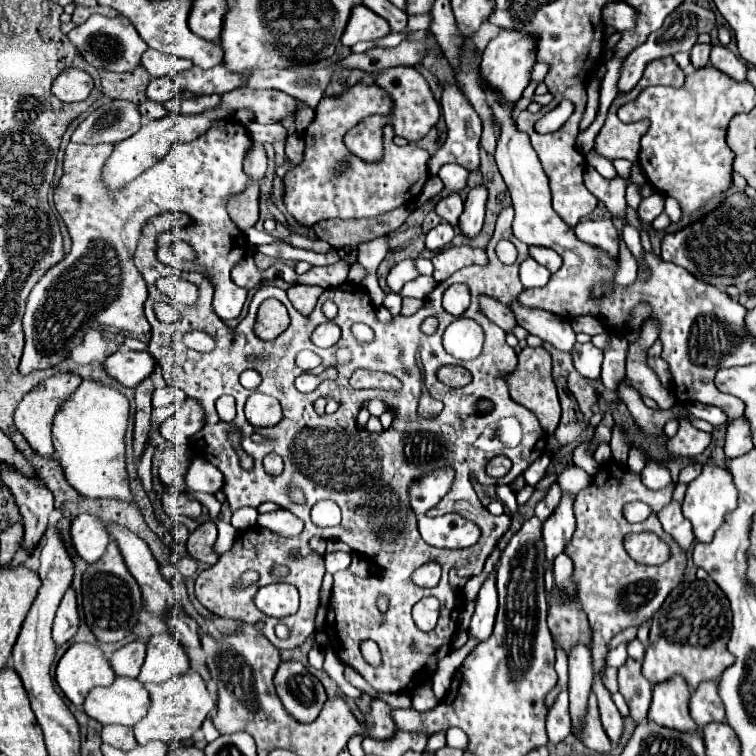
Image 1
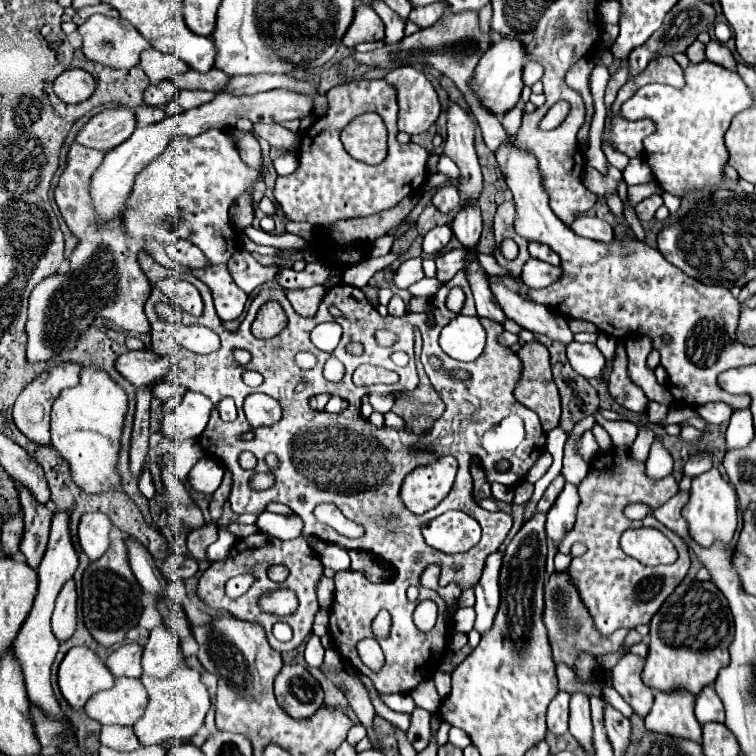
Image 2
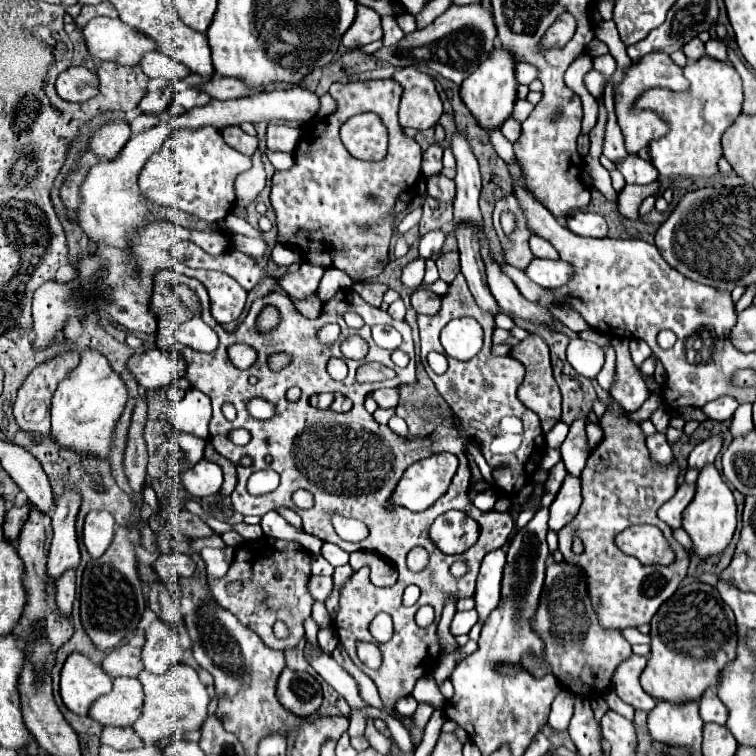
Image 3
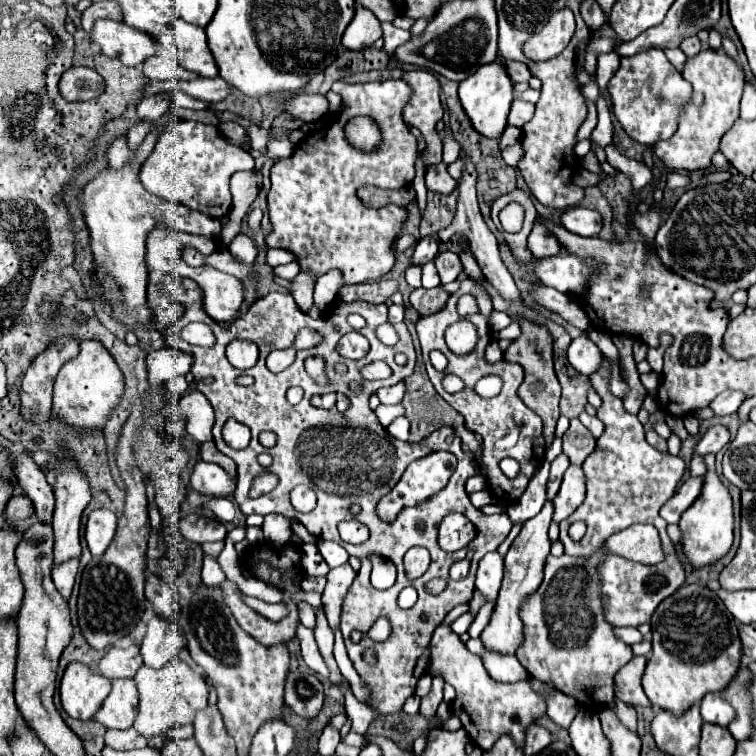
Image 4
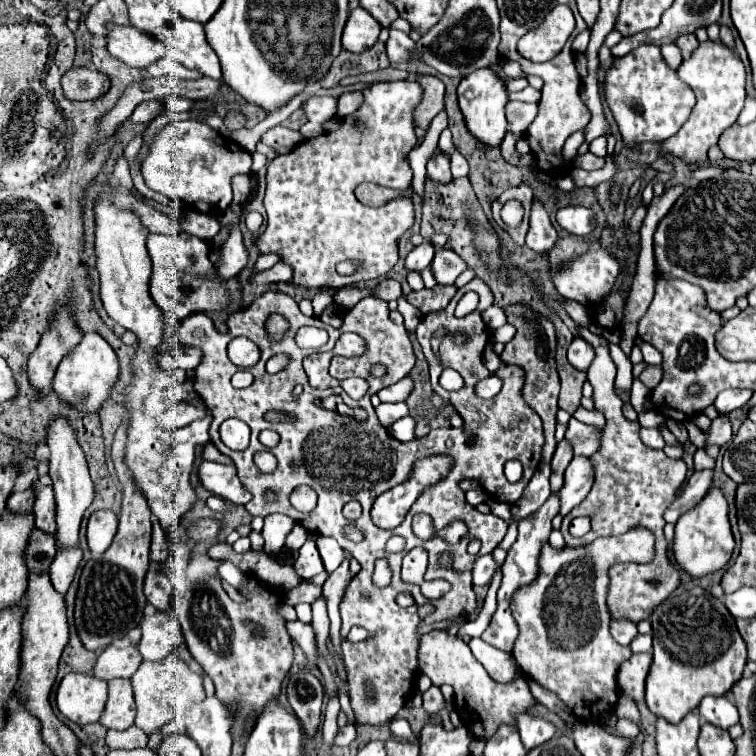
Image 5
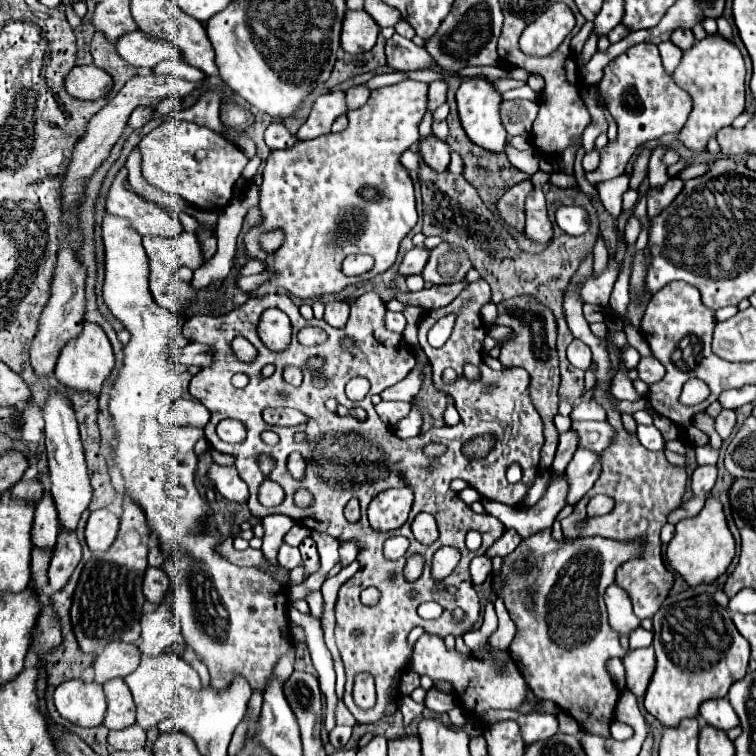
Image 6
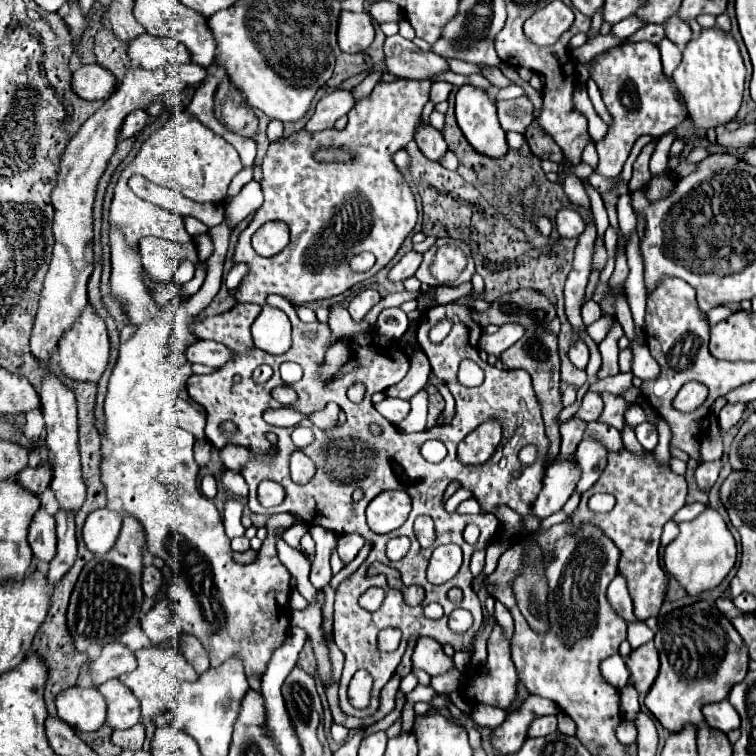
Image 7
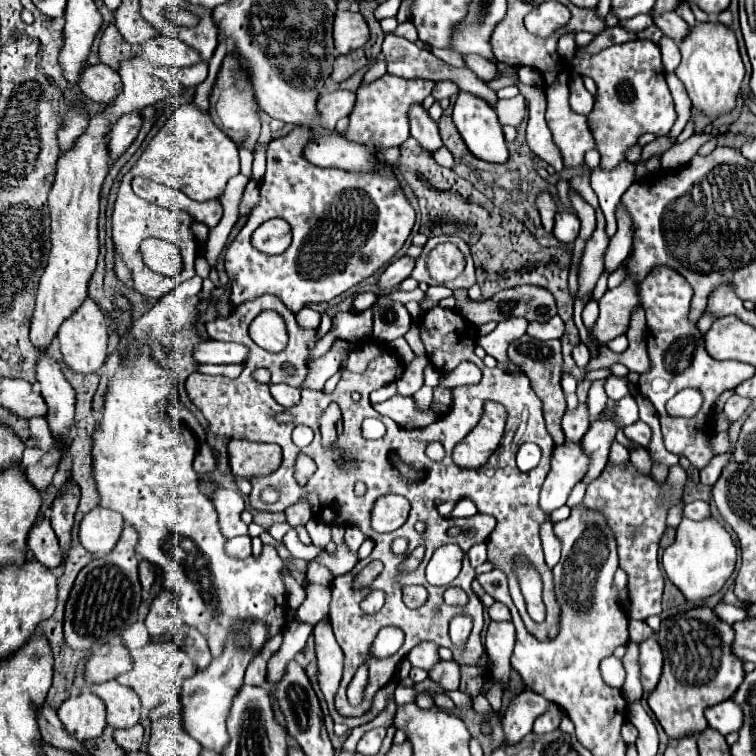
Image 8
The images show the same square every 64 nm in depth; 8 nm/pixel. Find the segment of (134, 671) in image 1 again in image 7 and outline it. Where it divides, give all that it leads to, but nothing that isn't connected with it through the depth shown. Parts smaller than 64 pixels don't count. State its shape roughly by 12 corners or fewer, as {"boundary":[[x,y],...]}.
{"boundary":[[110,642],[90,662],[92,682],[120,678],[136,668],[136,656]]}

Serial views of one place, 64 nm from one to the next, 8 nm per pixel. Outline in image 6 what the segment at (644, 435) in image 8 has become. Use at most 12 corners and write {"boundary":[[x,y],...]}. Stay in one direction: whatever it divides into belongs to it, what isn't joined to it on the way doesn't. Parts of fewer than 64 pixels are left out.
{"boundary":[[638,426],[636,436],[648,450],[664,450],[656,426]]}

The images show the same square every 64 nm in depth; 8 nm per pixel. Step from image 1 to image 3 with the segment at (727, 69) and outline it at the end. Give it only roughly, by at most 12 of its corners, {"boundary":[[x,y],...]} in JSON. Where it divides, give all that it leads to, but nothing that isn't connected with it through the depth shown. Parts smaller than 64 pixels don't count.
{"boundary":[[722,40],[706,42],[706,56],[730,62],[728,48]]}

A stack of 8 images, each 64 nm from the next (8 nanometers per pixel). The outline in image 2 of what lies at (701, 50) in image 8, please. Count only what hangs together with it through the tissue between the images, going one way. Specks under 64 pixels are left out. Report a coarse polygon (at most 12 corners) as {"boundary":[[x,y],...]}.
{"boundary":[[704,60],[684,88],[648,84],[621,109],[656,130],[642,158],[682,198],[726,178],[730,120],[752,104]]}

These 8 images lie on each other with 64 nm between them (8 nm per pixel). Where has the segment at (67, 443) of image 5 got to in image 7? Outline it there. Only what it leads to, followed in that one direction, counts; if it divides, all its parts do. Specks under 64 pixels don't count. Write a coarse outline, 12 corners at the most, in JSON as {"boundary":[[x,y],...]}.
{"boundary":[[54,376],[40,390],[52,492],[76,514],[86,500],[76,398]]}

